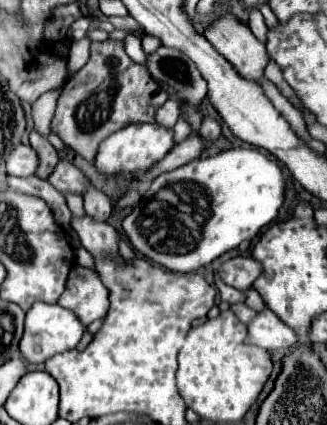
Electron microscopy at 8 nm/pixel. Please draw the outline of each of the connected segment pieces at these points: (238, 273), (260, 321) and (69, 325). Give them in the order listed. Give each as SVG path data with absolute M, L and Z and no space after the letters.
M234 257L230 261L224 261L218 269L220 279L240 291L246 291L252 287L252 283L260 277L262 265L254 257Z
M264 309L248 325L248 343L262 349L290 349L298 345L298 335L292 327L282 323L270 309Z
M34 303L34 307L30 307L30 311L26 313L26 319L24 319L24 335L20 341L20 353L28 363L42 365L42 363L46 363L46 359L54 357L56 353L74 349L80 343L82 333L84 333L82 323L68 309L62 309L60 305Z

